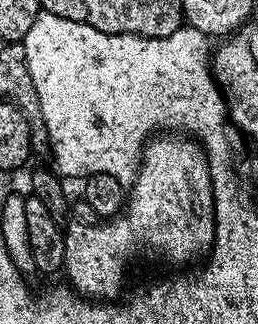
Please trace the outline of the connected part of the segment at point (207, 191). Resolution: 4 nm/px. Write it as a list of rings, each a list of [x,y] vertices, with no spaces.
[[[158,134],[147,143],[142,149],[142,163],[138,166],[138,175],[134,177],[134,183],[129,185],[128,199],[125,208],[113,218],[103,219],[94,225],[84,225],[74,222],[65,229],[64,235],[64,276],[67,276],[69,287],[83,298],[89,298],[99,302],[110,302],[114,296],[126,284],[126,271],[130,268],[130,263],[137,258],[141,252],[147,252],[150,256],[155,256],[158,260],[167,260],[170,264],[190,264],[193,260],[201,261],[214,247],[214,180],[210,176],[210,163],[206,160],[206,150],[199,141],[187,138],[182,134]]]

